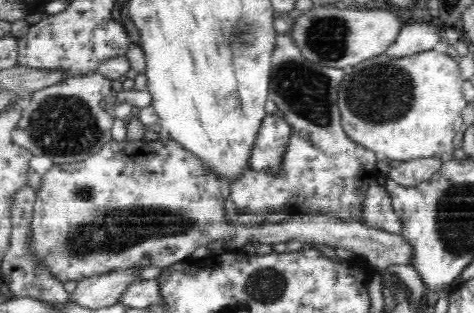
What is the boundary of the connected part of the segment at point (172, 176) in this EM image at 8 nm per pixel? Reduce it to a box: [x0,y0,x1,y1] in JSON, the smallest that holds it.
[26,135,412,283]

